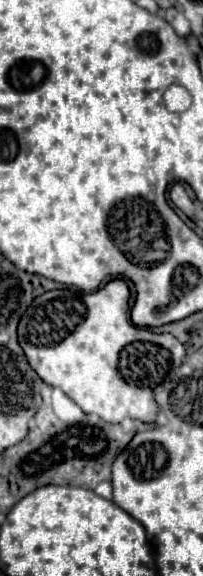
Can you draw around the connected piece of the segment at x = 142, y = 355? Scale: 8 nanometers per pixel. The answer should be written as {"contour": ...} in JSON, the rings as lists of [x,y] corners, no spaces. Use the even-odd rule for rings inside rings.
{"contour":[[[110,280],[106,286],[84,294],[74,288],[50,290],[38,298],[26,310],[18,324],[18,340],[24,348],[30,366],[38,376],[50,384],[62,388],[86,414],[98,414],[110,424],[118,424],[124,418],[142,422],[156,422],[158,404],[154,400],[154,388],[162,384],[170,370],[182,364],[186,354],[182,342],[170,334],[154,334],[148,328],[136,328],[130,322],[130,288],[124,280]]]}

